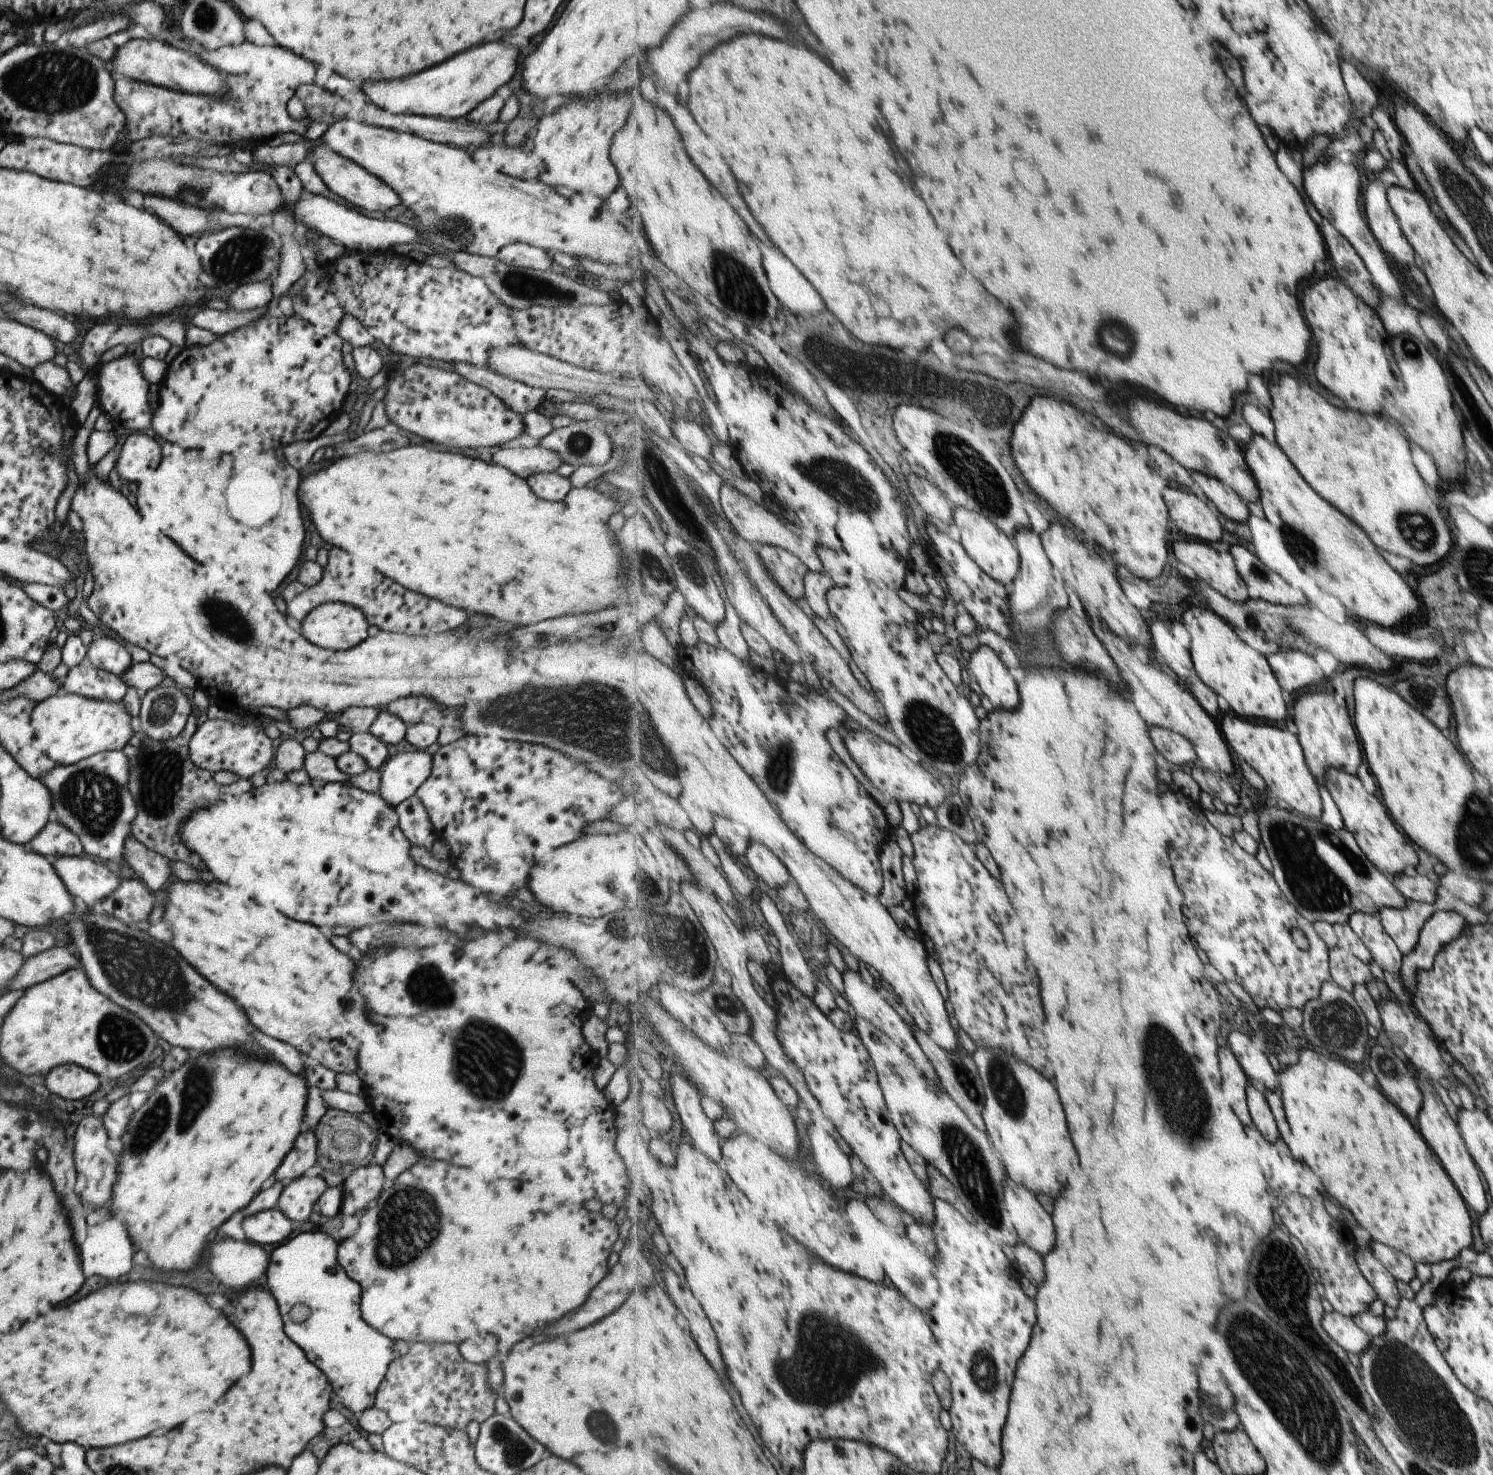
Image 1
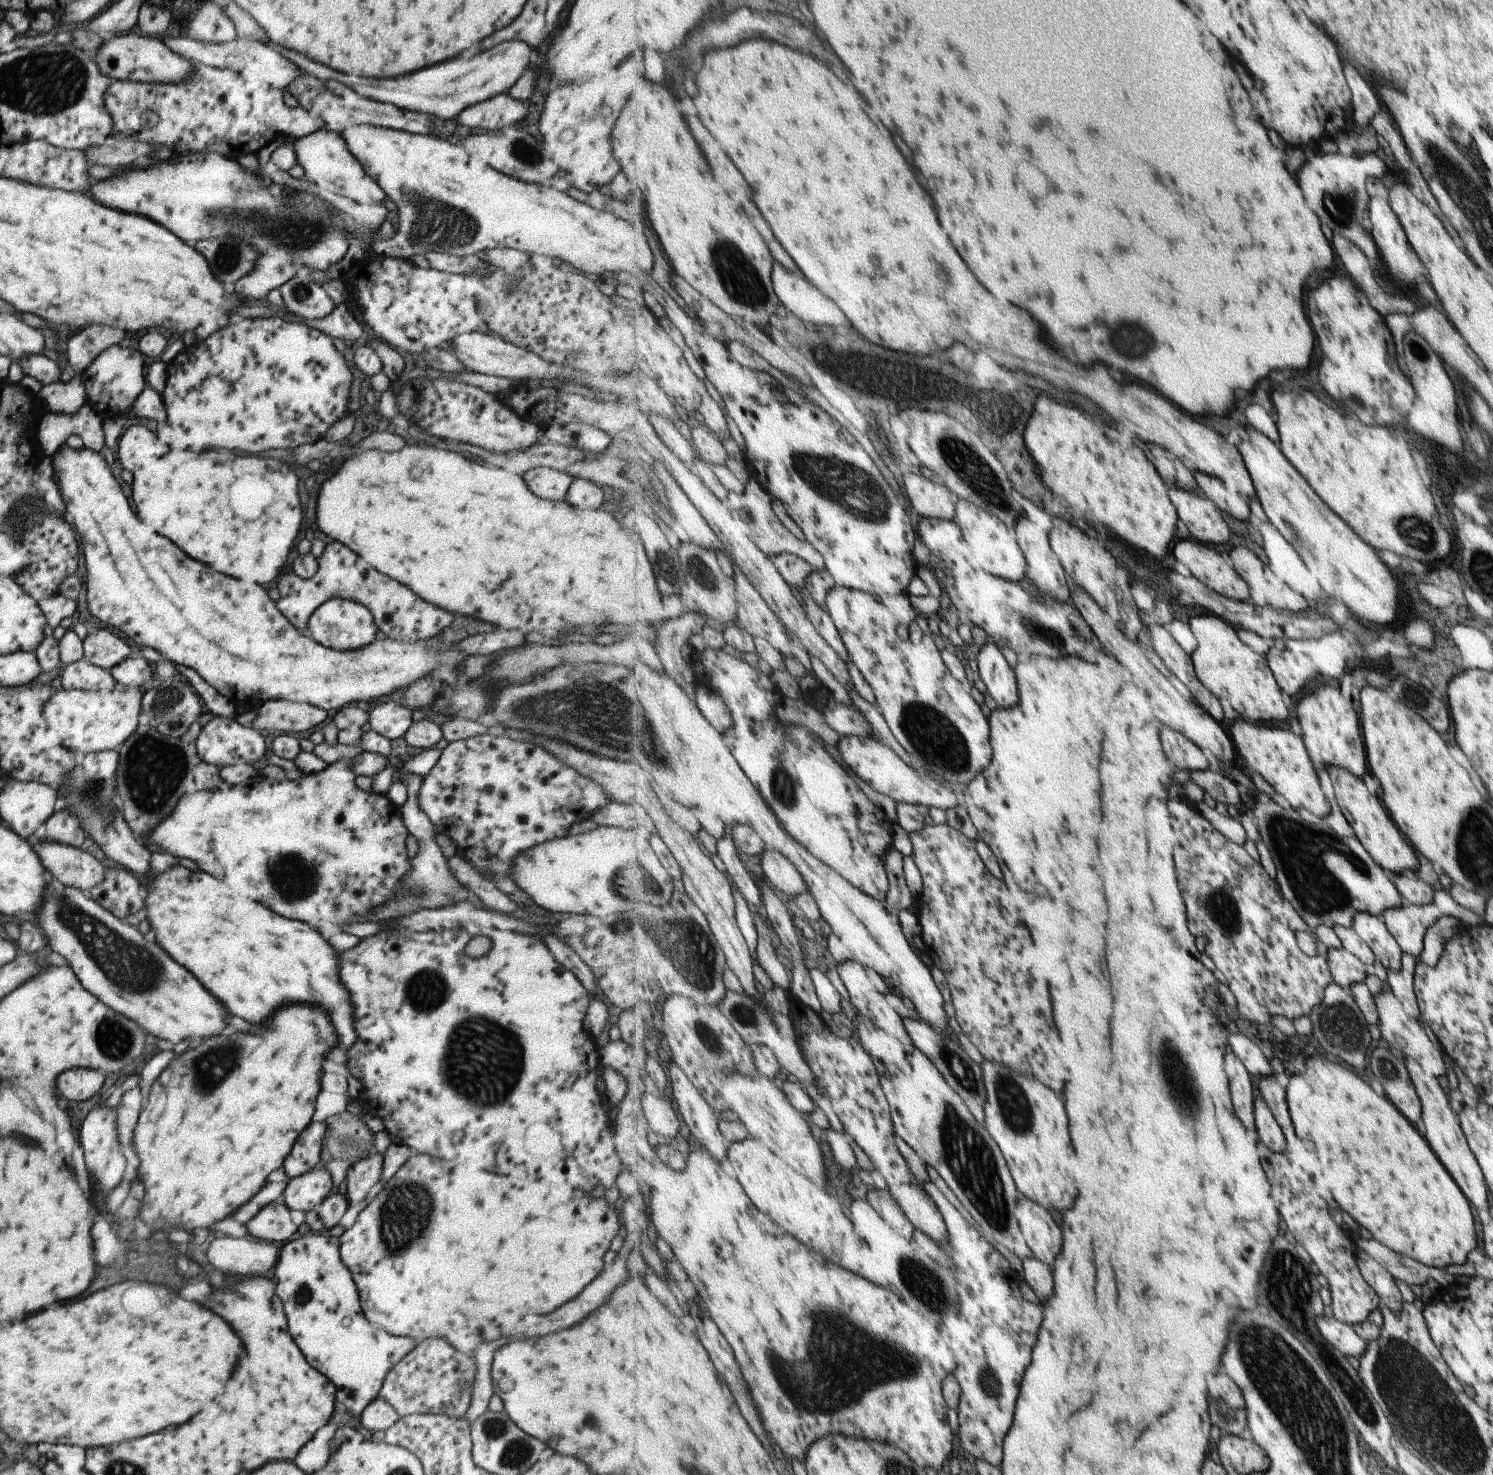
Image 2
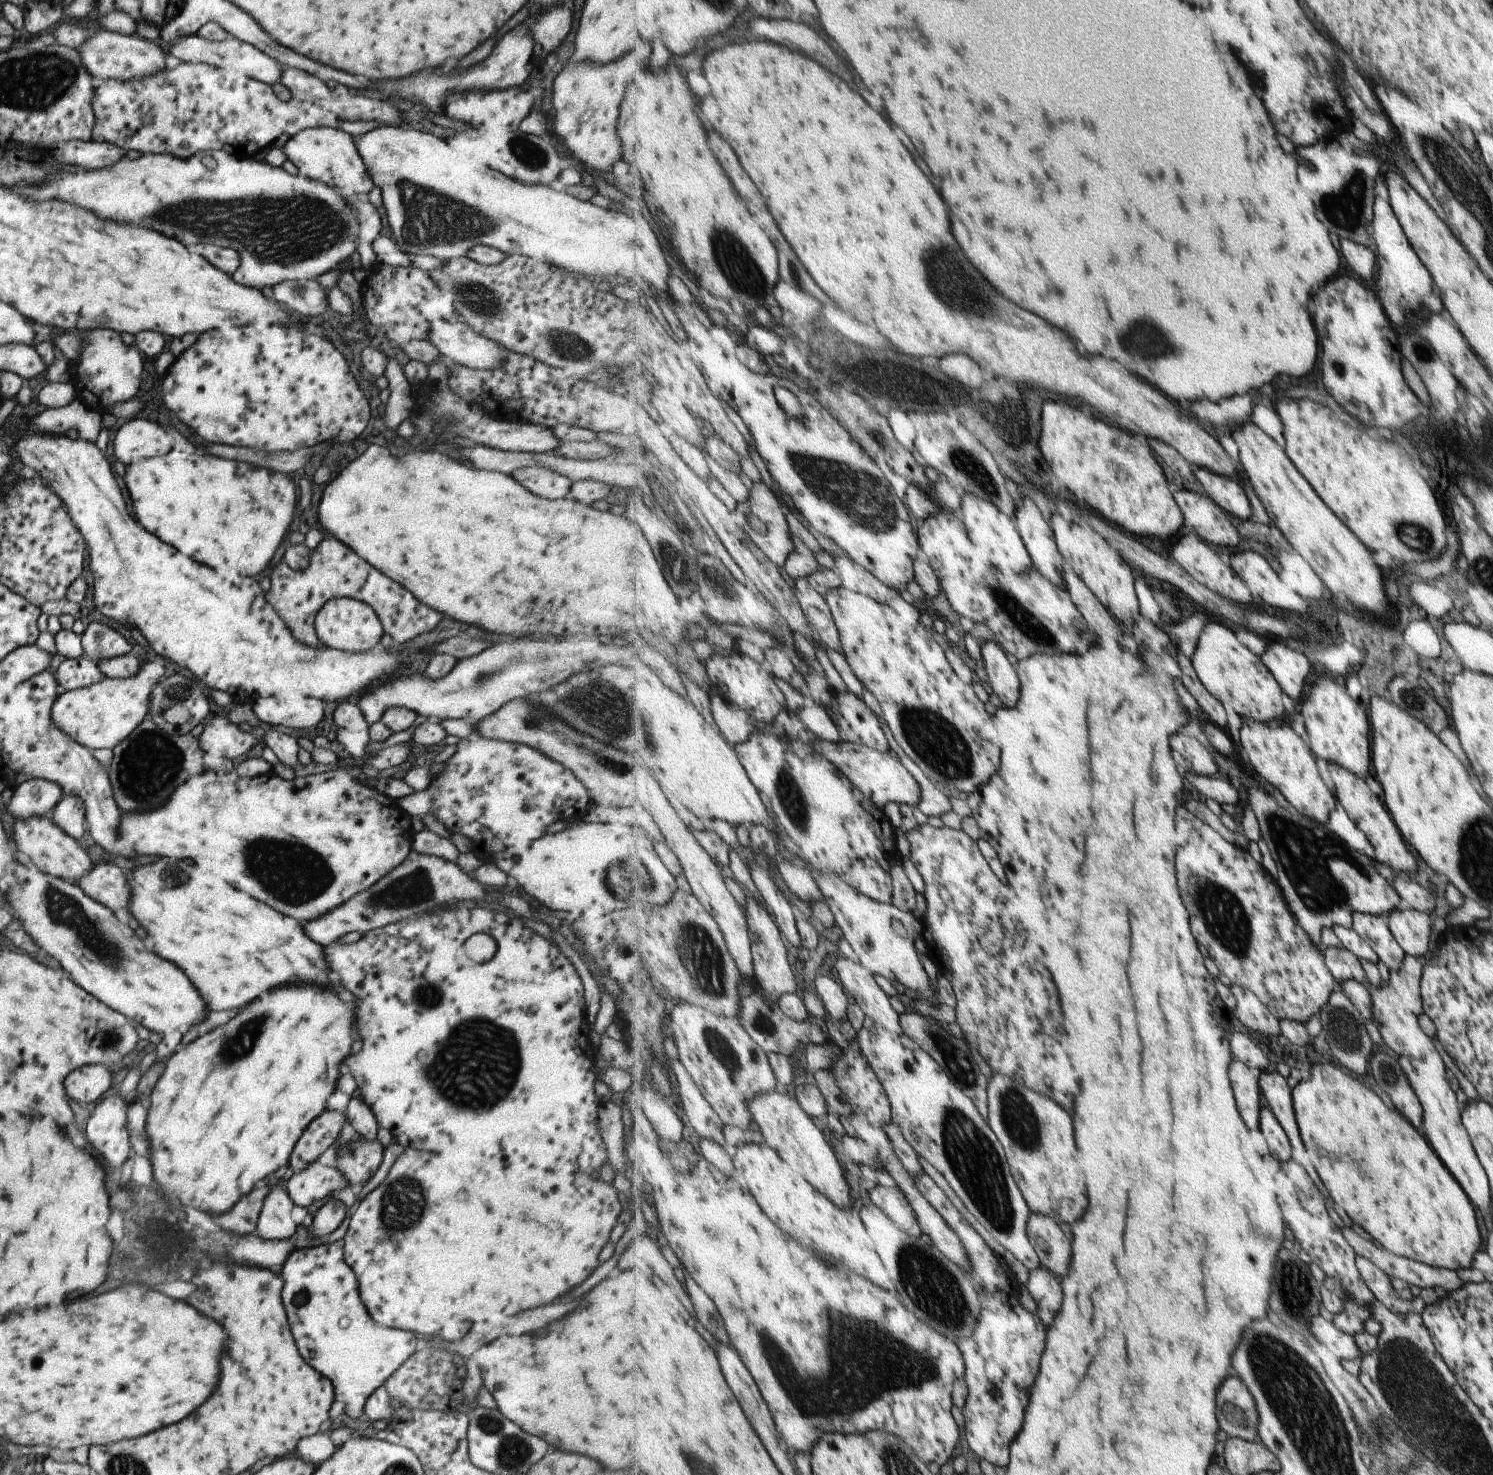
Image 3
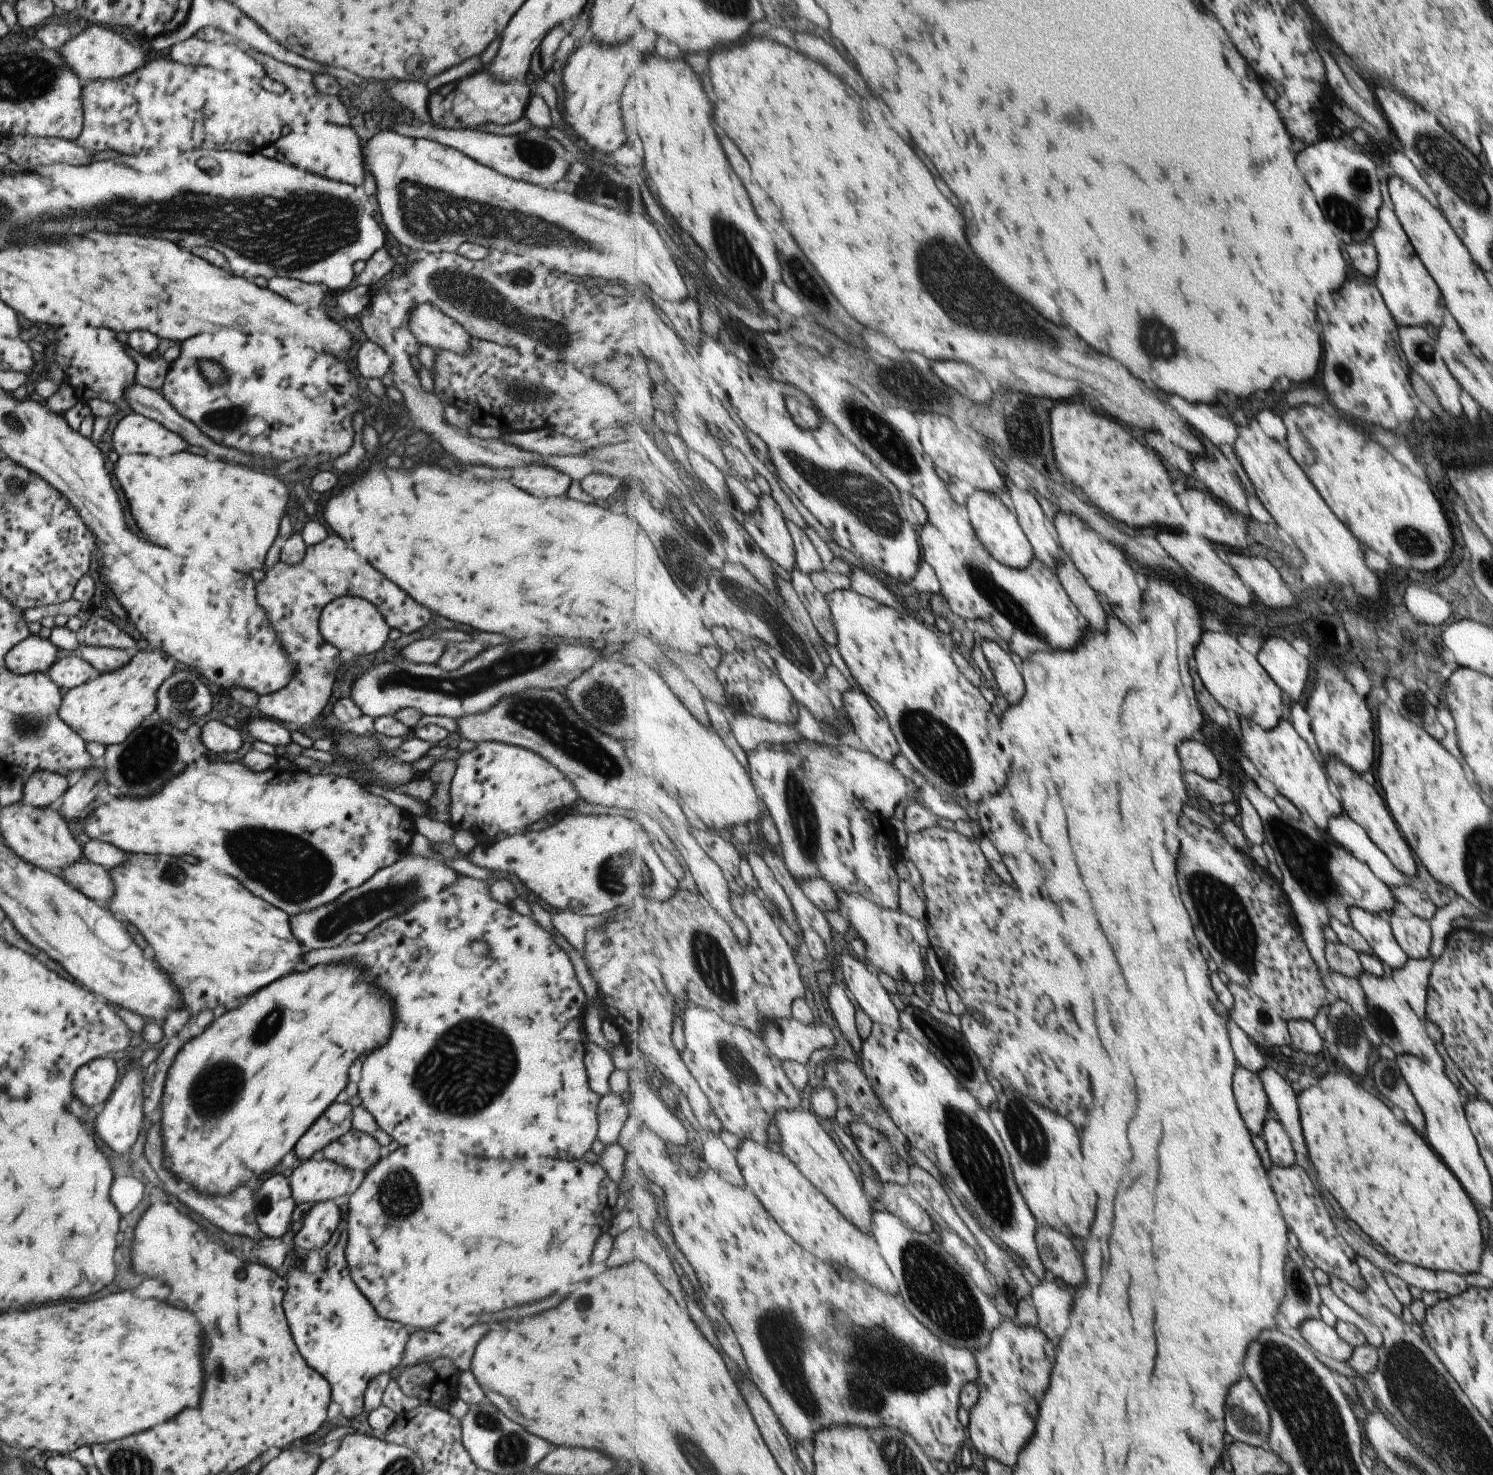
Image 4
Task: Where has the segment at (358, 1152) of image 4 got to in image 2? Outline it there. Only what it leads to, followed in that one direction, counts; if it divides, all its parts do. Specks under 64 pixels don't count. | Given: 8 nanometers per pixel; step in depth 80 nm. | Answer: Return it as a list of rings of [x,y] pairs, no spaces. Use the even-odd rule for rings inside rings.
[[[375,1152],[361,1157],[345,1169],[345,1198],[348,1205],[361,1202],[373,1185],[378,1184],[382,1167],[382,1156]]]

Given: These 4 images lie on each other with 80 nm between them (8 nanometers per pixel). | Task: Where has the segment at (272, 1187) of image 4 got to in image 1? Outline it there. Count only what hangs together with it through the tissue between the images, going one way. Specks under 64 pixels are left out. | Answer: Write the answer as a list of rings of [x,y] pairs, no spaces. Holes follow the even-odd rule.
[[[275,1206],[273,1209],[265,1209],[245,1218],[241,1222],[241,1228],[245,1233],[245,1239],[268,1247],[287,1240],[293,1226],[291,1220]]]

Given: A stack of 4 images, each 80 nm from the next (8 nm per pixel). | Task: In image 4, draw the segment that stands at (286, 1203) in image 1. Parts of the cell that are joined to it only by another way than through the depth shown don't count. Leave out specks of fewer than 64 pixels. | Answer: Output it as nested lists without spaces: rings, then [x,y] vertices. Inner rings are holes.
[[[329,1159],[305,1160],[287,1178],[294,1204],[311,1204],[327,1200],[339,1200],[347,1196],[352,1174]]]

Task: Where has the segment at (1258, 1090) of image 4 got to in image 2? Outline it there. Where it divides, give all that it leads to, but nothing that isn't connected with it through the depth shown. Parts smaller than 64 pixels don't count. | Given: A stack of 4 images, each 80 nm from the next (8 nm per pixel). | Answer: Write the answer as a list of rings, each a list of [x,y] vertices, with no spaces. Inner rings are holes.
[[[1233,1052],[1227,1054],[1227,1074],[1231,1074],[1231,1092],[1235,1110],[1239,1110],[1239,1118],[1249,1130],[1256,1130],[1255,1118],[1255,1084],[1249,1069],[1235,1056]]]

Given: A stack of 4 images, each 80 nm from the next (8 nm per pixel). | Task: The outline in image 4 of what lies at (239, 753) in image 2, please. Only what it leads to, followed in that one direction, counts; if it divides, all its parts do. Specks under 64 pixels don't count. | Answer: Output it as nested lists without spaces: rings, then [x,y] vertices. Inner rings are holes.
[[[219,719],[207,722],[200,730],[201,744],[211,755],[235,752],[243,744],[236,727],[225,726]]]

